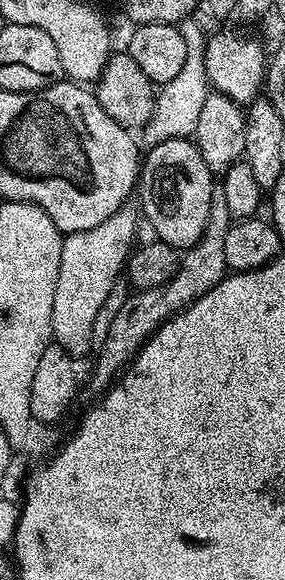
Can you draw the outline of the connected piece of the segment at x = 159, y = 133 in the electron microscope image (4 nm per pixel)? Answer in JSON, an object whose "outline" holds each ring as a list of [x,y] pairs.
{"outline":[[[188,16],[179,22],[179,29],[187,44],[187,58],[184,59],[184,66],[176,78],[169,80],[162,85],[155,96],[154,112],[152,119],[145,128],[139,130],[139,146],[146,151],[152,147],[159,146],[162,142],[174,138],[191,138],[200,119],[201,108],[210,92],[210,84],[207,79],[206,67],[206,43],[208,40],[206,31],[203,31],[196,17]]]}

